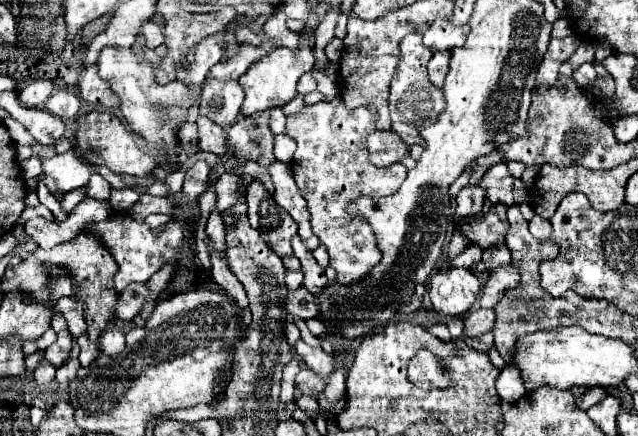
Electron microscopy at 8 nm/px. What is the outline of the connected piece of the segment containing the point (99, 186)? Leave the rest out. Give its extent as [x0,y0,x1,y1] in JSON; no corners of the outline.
[88,173,110,195]

